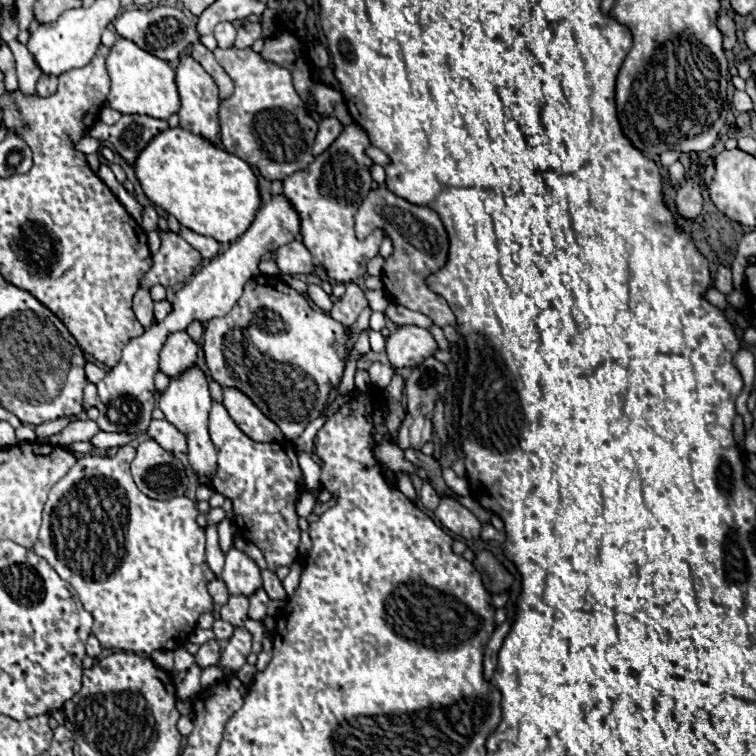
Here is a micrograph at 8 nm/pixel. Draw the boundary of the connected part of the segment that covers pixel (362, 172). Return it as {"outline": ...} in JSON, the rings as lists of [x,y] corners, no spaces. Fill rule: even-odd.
{"outline":[[[346,125],[340,137],[318,155],[308,169],[292,173],[284,179],[284,197],[294,205],[302,223],[302,243],[312,253],[316,267],[326,271],[326,277],[338,283],[352,283],[360,277],[360,257],[362,257],[362,275],[366,273],[368,261],[378,253],[384,231],[374,229],[364,241],[358,241],[354,235],[354,215],[360,207],[360,201],[372,191],[370,167],[374,161],[366,155],[370,139],[366,131],[358,125]],[[368,169],[368,185],[366,185]]]}

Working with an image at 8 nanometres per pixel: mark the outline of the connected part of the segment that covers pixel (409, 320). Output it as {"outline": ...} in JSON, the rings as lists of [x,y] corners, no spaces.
{"outline":[[[388,303],[386,317],[390,317],[396,325],[418,325],[418,327],[424,327],[424,329],[432,327],[432,321],[424,313],[410,311],[410,309],[406,309],[398,303]]]}

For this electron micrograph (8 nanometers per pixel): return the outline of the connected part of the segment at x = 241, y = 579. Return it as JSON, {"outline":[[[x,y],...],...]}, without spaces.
{"outline":[[[234,547],[226,553],[226,563],[224,563],[220,579],[226,583],[230,595],[250,597],[254,591],[262,587],[258,565],[246,553]]]}

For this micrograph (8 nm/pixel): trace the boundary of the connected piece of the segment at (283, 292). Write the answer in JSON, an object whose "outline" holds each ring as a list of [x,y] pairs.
{"outline":[[[258,275],[258,277],[252,277],[252,281],[246,283],[244,287],[244,293],[242,297],[238,299],[238,303],[232,307],[232,311],[220,319],[212,319],[206,323],[206,329],[204,329],[204,357],[206,357],[206,367],[212,375],[212,379],[222,387],[222,389],[228,389],[228,387],[234,387],[238,391],[242,391],[246,397],[250,397],[254,401],[254,405],[268,417],[272,419],[280,431],[288,437],[288,439],[298,439],[302,435],[302,431],[306,429],[306,425],[316,419],[322,409],[326,407],[326,401],[328,401],[328,395],[334,387],[340,385],[340,379],[342,379],[342,373],[346,369],[346,363],[348,363],[348,349],[346,349],[346,341],[348,341],[348,327],[344,327],[342,323],[334,321],[328,313],[320,311],[320,309],[314,309],[310,307],[310,303],[300,295],[296,293],[290,285],[286,285],[280,277],[270,277],[270,275]]]}

